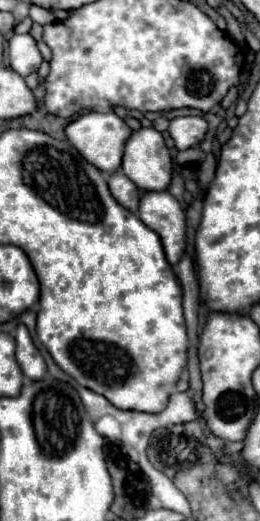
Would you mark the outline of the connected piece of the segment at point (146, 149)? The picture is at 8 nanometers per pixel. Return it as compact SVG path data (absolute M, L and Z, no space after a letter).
M133 130L125 142L121 170L141 190L165 190L173 176L173 162L161 132Z

